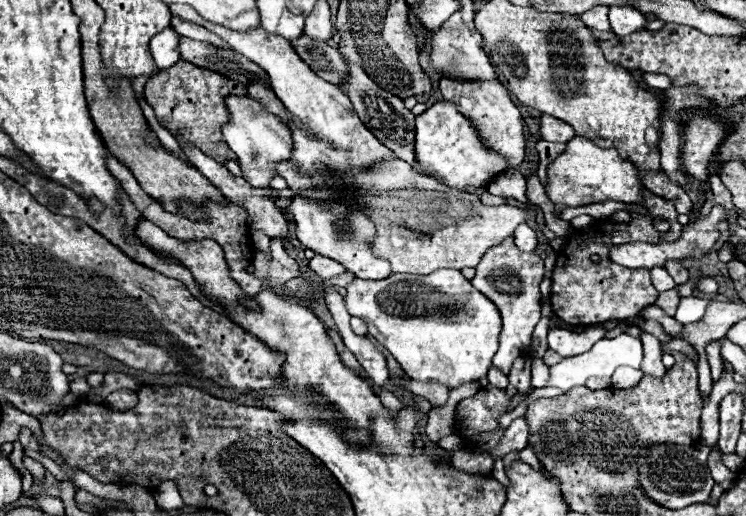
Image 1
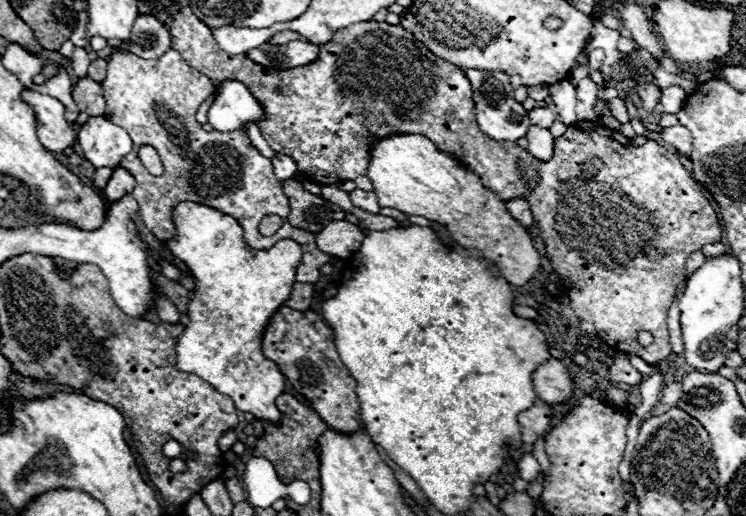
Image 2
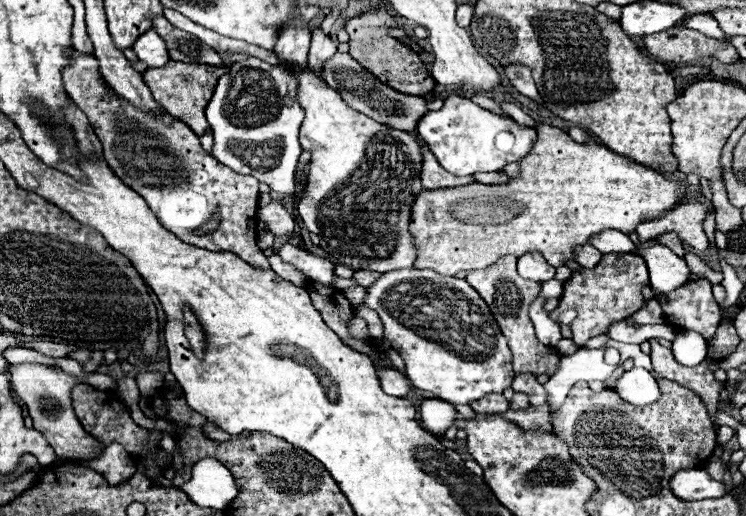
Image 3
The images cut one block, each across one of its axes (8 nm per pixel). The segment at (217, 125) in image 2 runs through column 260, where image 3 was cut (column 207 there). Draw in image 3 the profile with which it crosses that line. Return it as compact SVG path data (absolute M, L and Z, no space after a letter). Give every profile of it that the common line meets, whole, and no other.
M248 58L244 62L232 64L230 72L218 78L218 86L212 94L210 104L206 106L208 122L214 134L214 150L212 156L232 168L238 174L254 176L260 182L268 184L272 192L292 196L294 194L294 172L302 148L298 144L298 130L304 120L304 112L296 102L296 76L288 68L270 66L256 58Z

